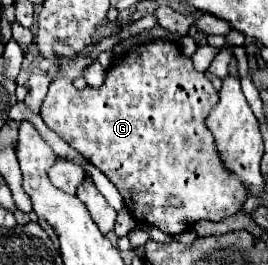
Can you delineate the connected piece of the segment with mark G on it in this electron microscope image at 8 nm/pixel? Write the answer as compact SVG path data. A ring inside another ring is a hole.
M149 38L147 42L129 48L121 58L115 56L115 60L113 60L111 66L107 68L107 76L105 76L105 80L103 80L103 84L101 84L99 88L85 86L83 90L77 90L69 78L55 78L55 80L51 82L51 86L49 86L49 92L47 92L47 96L45 96L45 100L43 100L43 104L41 104L41 112L39 112L39 114L41 114L43 122L45 122L59 138L63 138L71 148L75 148L79 154L83 154L93 166L97 166L97 168L115 184L115 188L119 190L119 194L121 194L123 200L125 200L125 208L133 214L133 218L135 218L139 224L157 226L157 228L161 228L165 234L173 234L173 236L175 236L175 234L179 234L179 232L185 232L185 230L193 228L191 224L195 224L195 222L201 220L201 218L213 220L213 222L219 222L219 220L223 220L223 218L229 218L229 216L237 214L237 212L241 210L243 202L247 200L247 188L245 188L243 184L239 184L239 180L237 180L235 176L231 176L231 174L223 168L223 162L219 160L219 156L217 156L217 152L215 152L213 136L211 136L211 132L207 132L207 126L205 126L205 120L207 120L211 108L215 108L217 102L219 102L219 94L217 94L217 90L213 88L213 84L205 78L205 74L201 74L201 72L197 72L197 70L193 68L191 58L183 56L181 48L179 48L173 40L167 40L167 38ZM171 194L177 196L177 198L183 202L183 206L179 206L179 208L169 206L167 198L169 198Z

